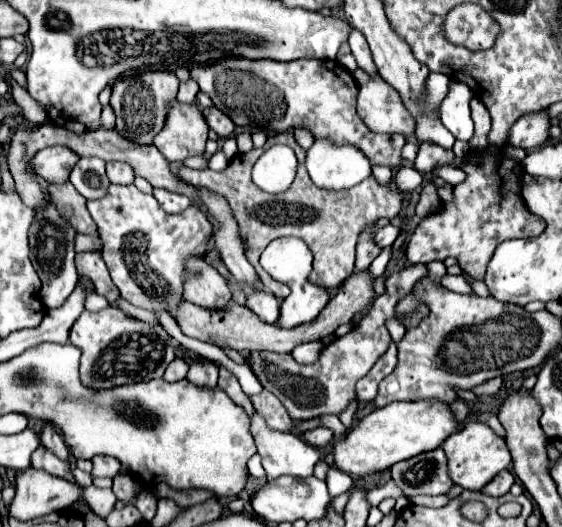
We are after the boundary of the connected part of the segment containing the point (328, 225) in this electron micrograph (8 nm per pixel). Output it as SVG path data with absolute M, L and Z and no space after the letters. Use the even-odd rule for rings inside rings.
M291 132L269 134L263 148L253 148L247 154L237 154L223 172L213 172L209 168L191 170L191 168L181 166L179 176L185 182L193 184L193 186L211 188L211 190L215 190L217 194L223 194L229 200L229 204L233 208L233 214L235 214L235 220L239 222L239 232L241 232L241 238L245 242L247 260L257 270L265 290L275 294L279 300L289 296L289 286L273 280L259 264L259 256L261 256L263 248L267 248L267 244L271 240L281 238L281 236L297 236L297 238L301 238L315 254L313 272L311 272L309 280L313 284L319 284L319 286L327 288L327 290L337 288L355 272L355 244L357 244L359 232L367 224L371 224L371 222L375 222L375 220L379 220L383 216L385 218L397 216L399 210L401 210L401 200L403 200L403 196L397 190L393 190L391 186L377 184L373 176L369 176L367 180L363 180L361 184L357 184L357 186L353 186L349 190L327 192L327 190L317 188L311 182L311 178L307 176L307 170L305 170L305 150L295 142ZM273 144L291 146L295 150L297 160L299 160L295 180L283 194L263 192L251 180L253 164L257 162L261 152L265 152Z

